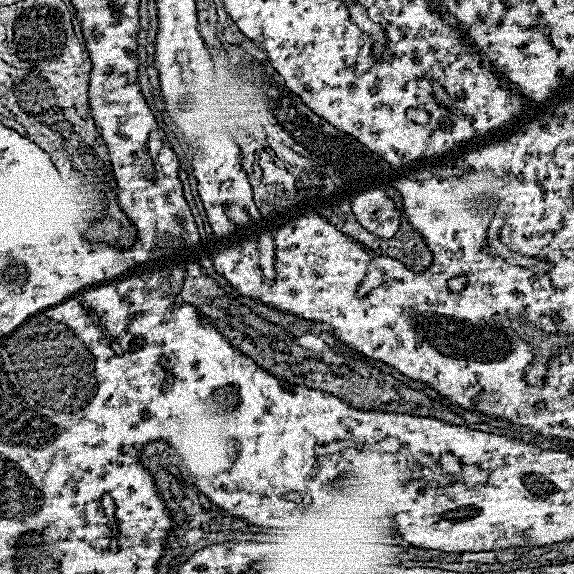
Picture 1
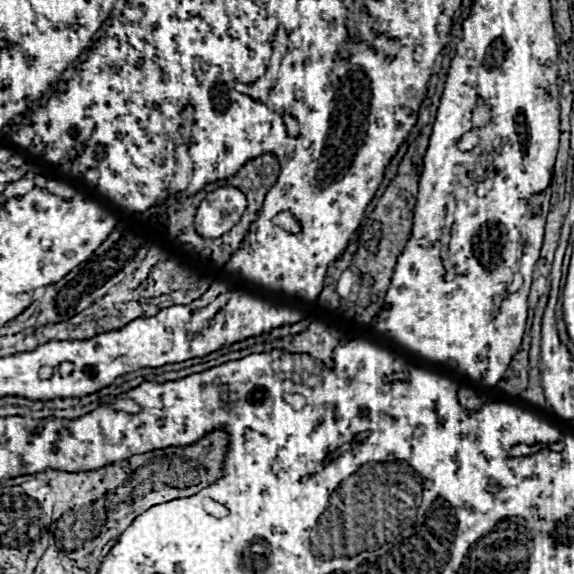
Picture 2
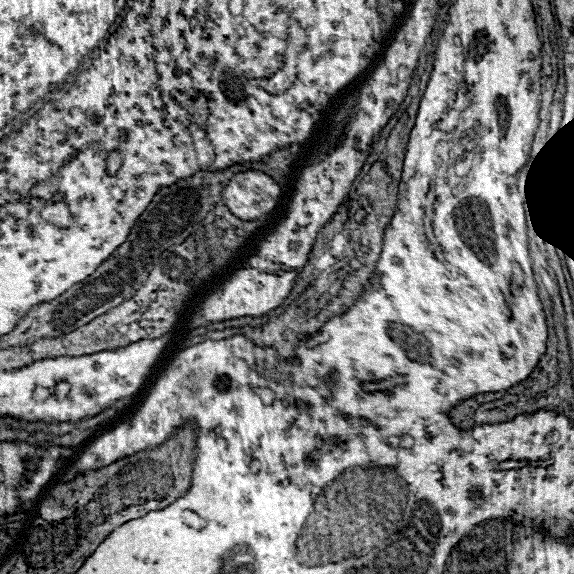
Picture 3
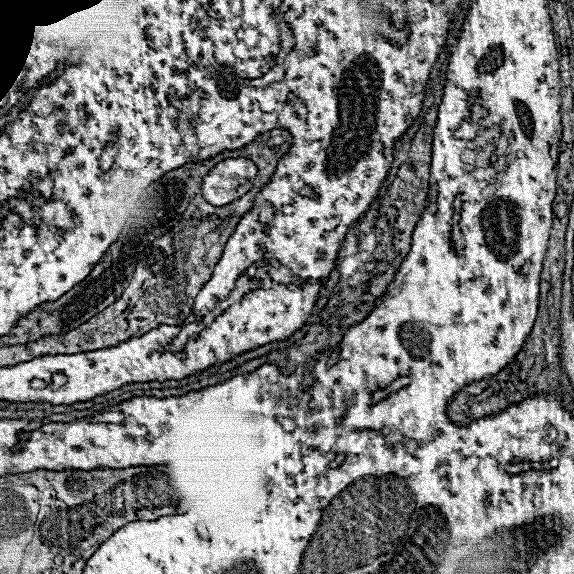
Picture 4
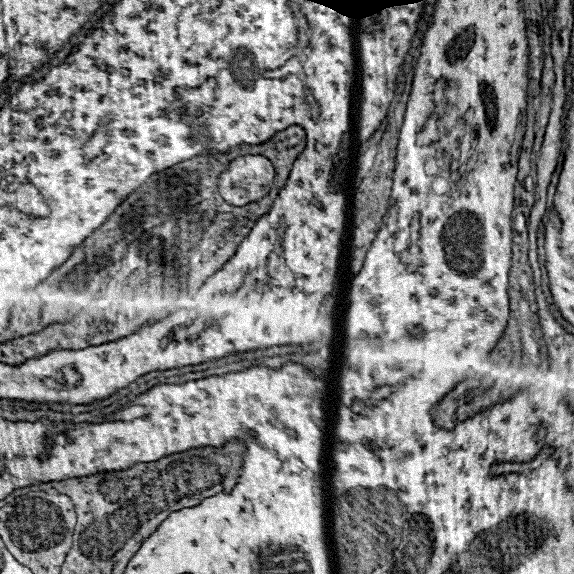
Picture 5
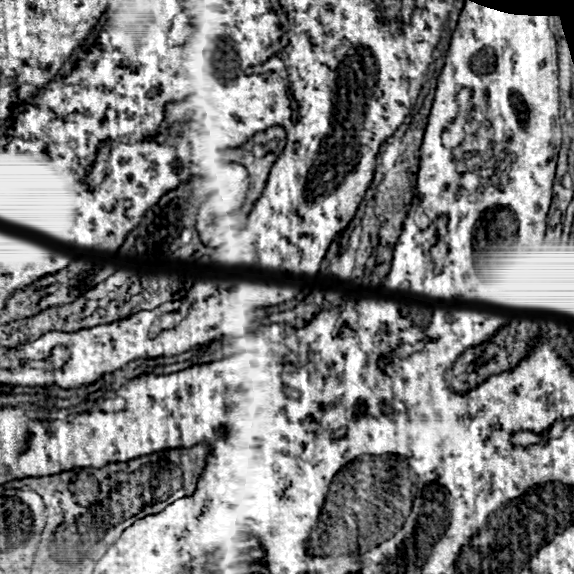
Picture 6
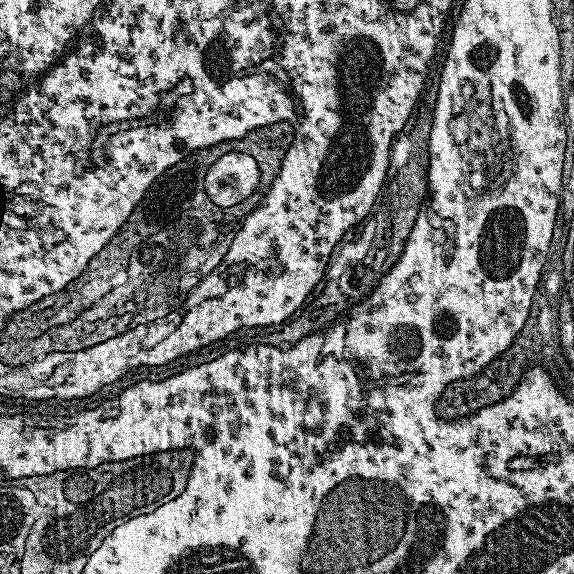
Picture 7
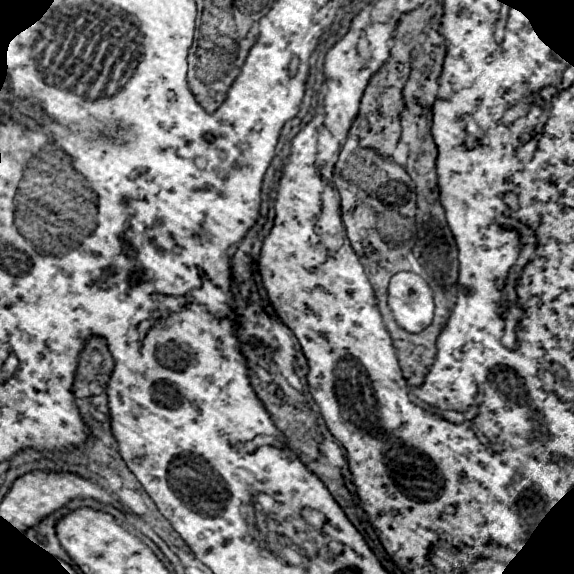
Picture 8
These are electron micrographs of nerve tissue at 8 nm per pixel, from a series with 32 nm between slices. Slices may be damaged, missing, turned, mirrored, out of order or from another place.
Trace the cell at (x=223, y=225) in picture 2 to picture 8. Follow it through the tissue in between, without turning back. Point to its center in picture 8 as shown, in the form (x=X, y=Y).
(x=408, y=297)

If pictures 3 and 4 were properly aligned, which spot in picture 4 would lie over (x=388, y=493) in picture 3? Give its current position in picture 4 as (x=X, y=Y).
(x=395, y=501)

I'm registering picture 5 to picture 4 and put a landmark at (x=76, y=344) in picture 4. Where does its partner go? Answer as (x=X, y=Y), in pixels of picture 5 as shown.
(x=83, y=339)

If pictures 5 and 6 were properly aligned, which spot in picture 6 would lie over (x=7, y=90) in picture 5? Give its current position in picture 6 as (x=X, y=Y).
(x=13, y=116)

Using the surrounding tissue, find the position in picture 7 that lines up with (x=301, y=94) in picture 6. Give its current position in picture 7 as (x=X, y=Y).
(x=303, y=91)

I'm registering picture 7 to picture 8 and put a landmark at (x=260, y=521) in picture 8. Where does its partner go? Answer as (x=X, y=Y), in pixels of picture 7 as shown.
(x=494, y=170)

